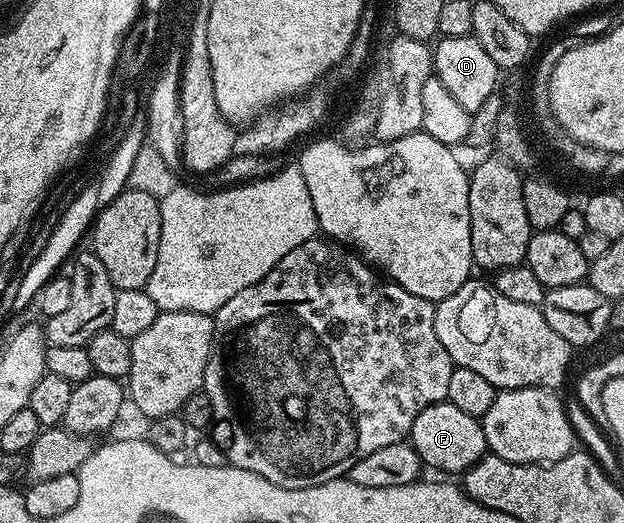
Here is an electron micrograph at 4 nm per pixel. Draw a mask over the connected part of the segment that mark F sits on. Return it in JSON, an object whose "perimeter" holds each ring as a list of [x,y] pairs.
{"perimeter":[[[448,402],[433,404],[416,414],[408,443],[414,447],[416,454],[420,454],[427,469],[435,468],[438,472],[464,474],[488,452],[481,419],[472,414],[464,414],[464,410]]]}

